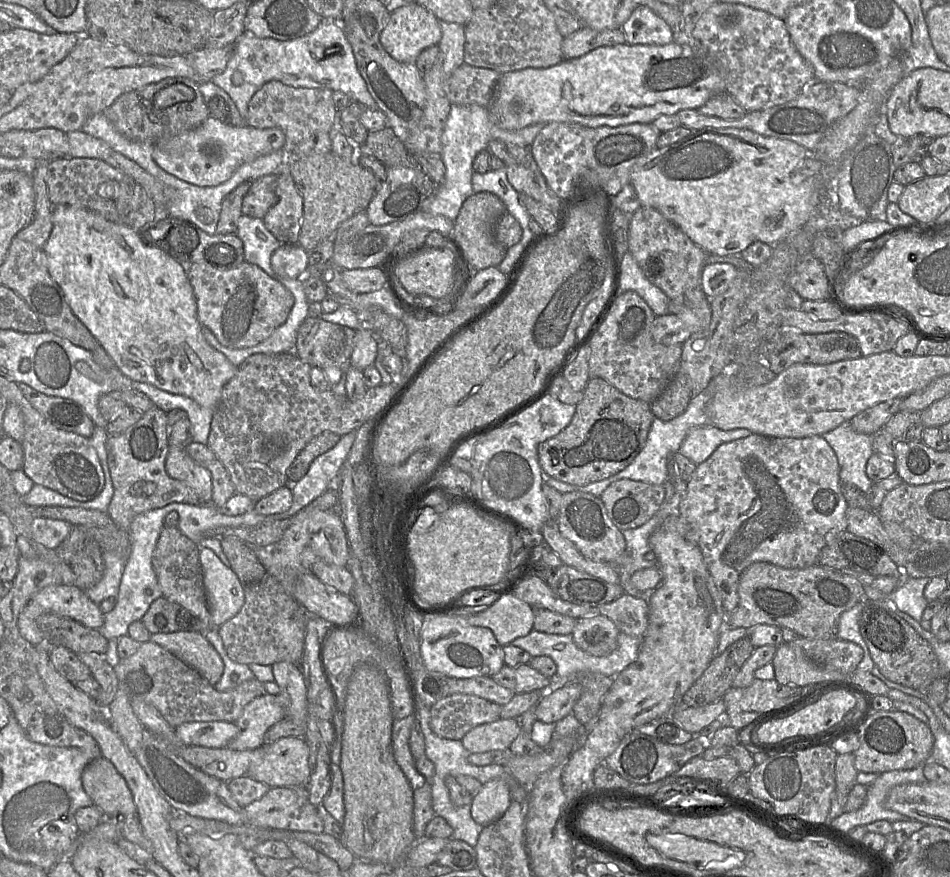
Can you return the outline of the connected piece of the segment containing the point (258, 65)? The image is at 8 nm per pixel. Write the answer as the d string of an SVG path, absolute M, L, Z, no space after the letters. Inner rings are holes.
M322 20L311 33L291 40L258 38L245 32L235 42L226 68L212 78L212 82L231 97L245 125L251 98L265 83L272 80L294 88L327 88L333 92L341 91L352 101L360 102L368 109L377 109L357 68L352 46L337 21ZM236 71L243 75L240 85L235 85L232 81Z

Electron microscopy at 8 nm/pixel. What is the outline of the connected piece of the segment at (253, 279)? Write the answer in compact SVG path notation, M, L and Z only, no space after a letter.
M245 261L230 270L219 270L206 263L192 263L187 276L196 297L200 323L213 332L220 344L228 348L252 347L264 341L286 321L294 305L294 296L285 286L257 265Z

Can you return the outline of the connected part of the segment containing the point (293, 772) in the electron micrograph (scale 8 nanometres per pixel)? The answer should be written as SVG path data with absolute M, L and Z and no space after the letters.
M283 737L273 743L266 743L261 762L251 765L246 775L271 787L299 787L310 778L310 751L304 737Z

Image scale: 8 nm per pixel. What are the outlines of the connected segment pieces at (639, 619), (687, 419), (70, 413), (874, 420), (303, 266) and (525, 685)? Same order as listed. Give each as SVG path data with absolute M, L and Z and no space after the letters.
M622 594L616 600L597 608L619 629L634 638L642 638L648 626L648 603L642 596Z
M705 388L692 398L686 410L674 419L662 421L654 417L644 447L628 466L616 473L616 481L626 478L653 485L663 485L669 478L669 462L674 459L687 434L691 429L709 423L707 406L710 400L710 392Z
M25 383L17 384L30 404L55 427L91 437L96 425L78 403L68 398L48 396Z
M894 398L865 409L850 420L853 429L862 434L875 434L899 411L903 399Z
M282 244L271 257L275 273L290 279L303 279L308 270L308 252L298 244Z
M529 664L515 667L505 665L492 676L493 680L515 694L531 691L546 692L553 687L553 680L544 676Z

